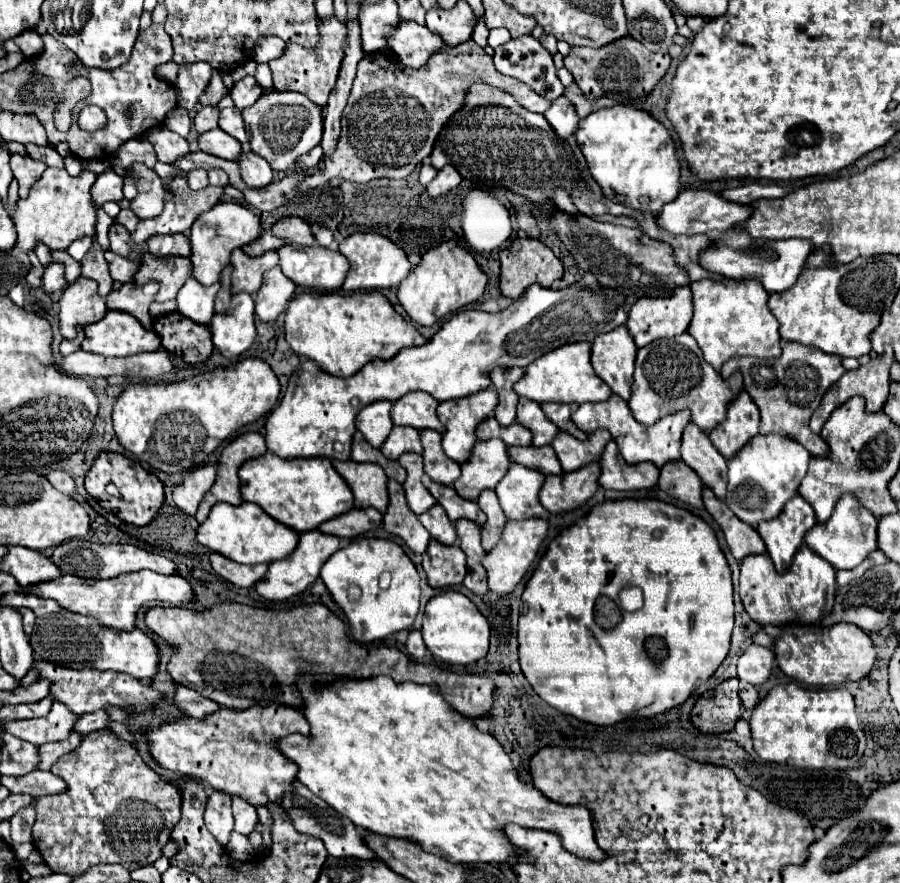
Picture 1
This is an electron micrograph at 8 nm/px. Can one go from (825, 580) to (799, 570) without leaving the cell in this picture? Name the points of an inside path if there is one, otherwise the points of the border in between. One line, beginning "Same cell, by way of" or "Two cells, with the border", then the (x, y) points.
Same cell, by way of (816, 567)

